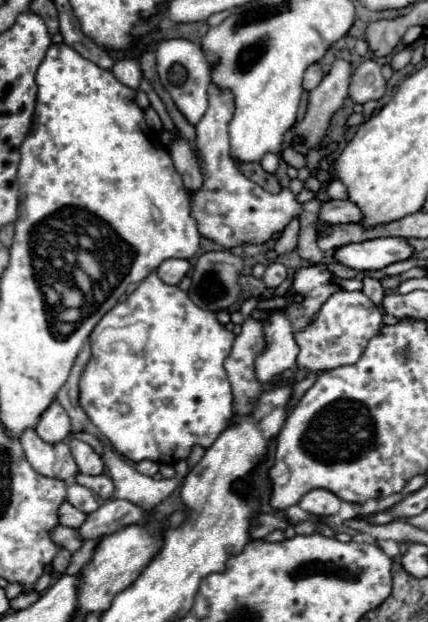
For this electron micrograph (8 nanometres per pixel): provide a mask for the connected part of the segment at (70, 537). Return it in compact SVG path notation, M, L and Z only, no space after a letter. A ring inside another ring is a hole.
M61 524L51 530L51 540L53 540L55 544L67 548L69 552L75 552L75 550L83 544L83 540L79 540L75 528L67 528L67 526L61 526Z

